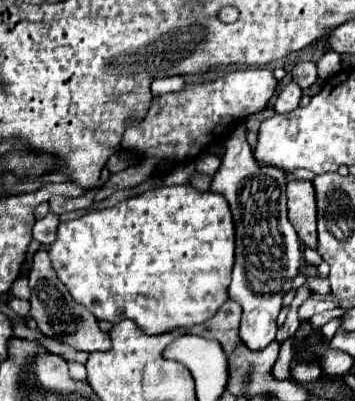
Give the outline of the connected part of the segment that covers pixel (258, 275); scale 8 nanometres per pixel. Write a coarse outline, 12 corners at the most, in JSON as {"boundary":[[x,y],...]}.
{"boundary":[[228,135],[212,191],[236,227],[230,299],[240,339],[276,337],[302,265],[286,175]]}

